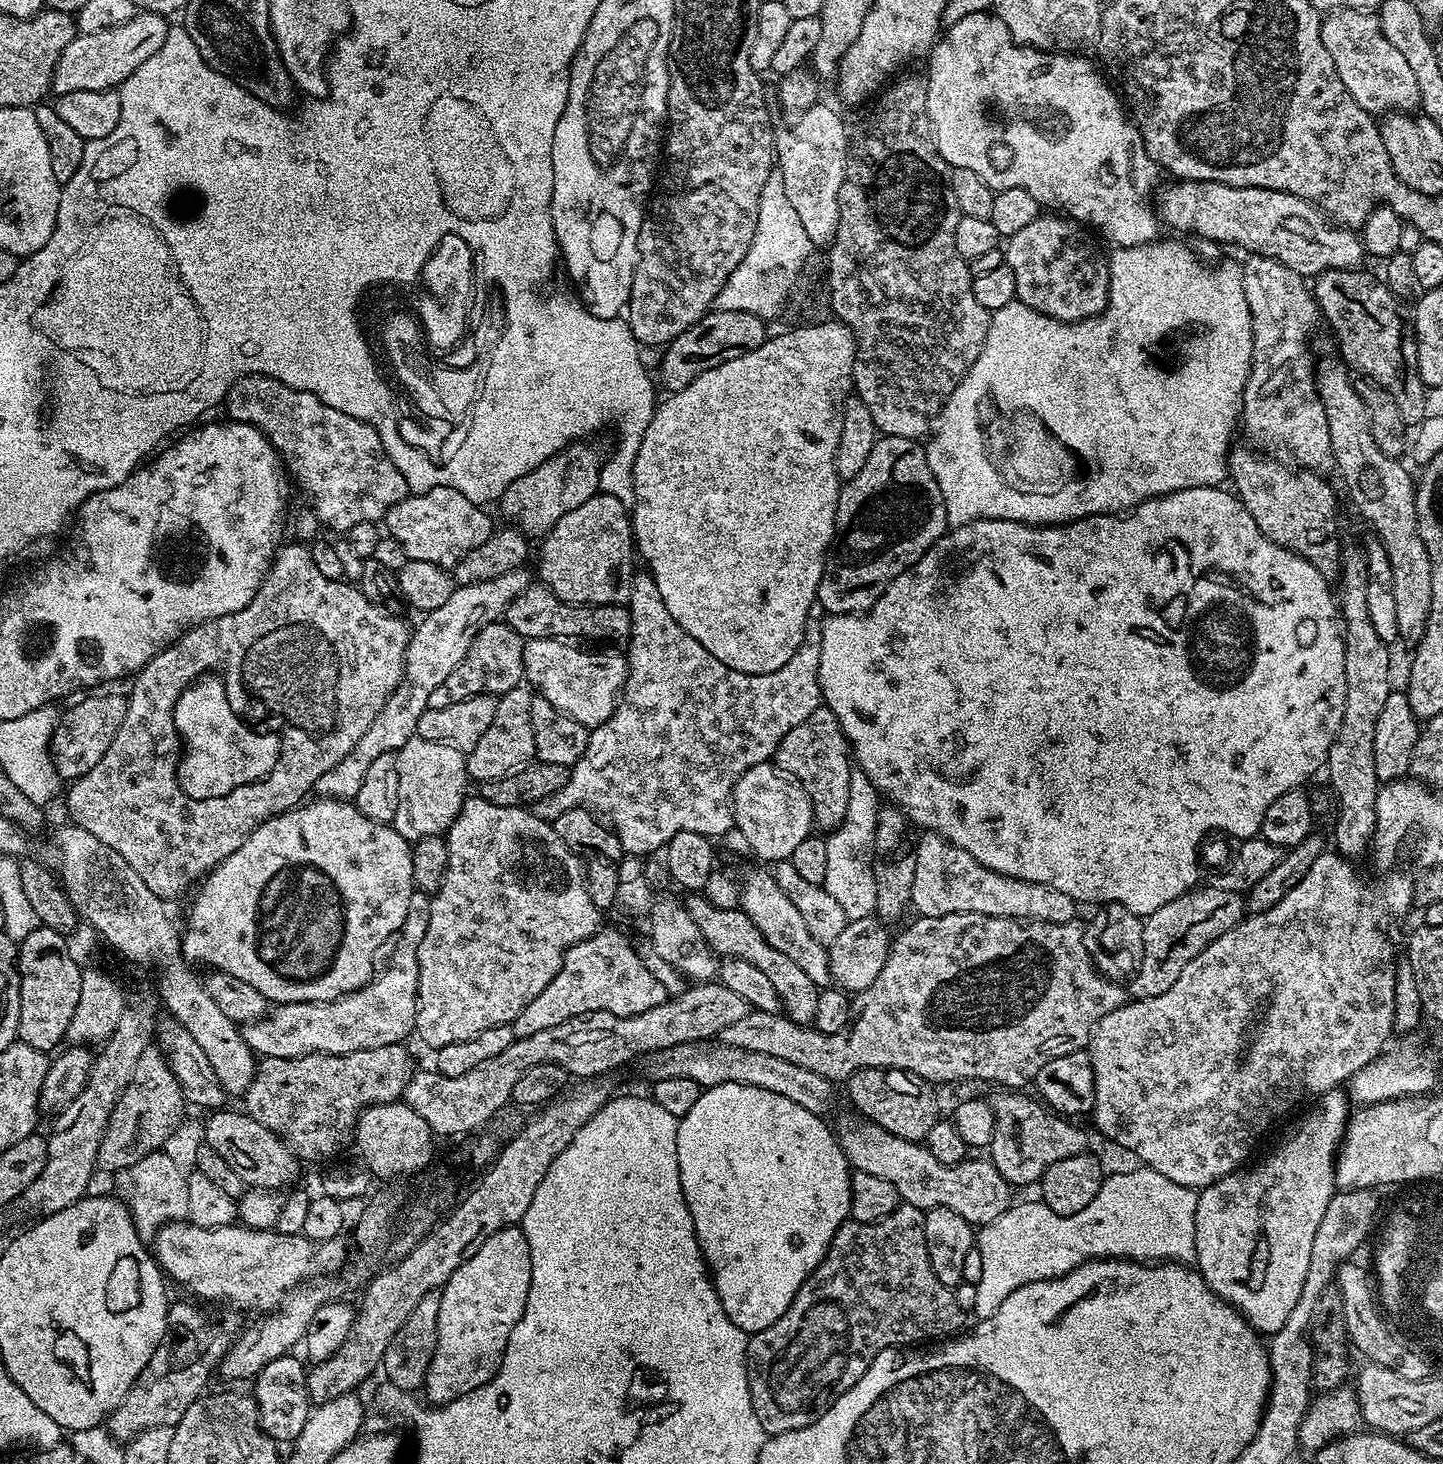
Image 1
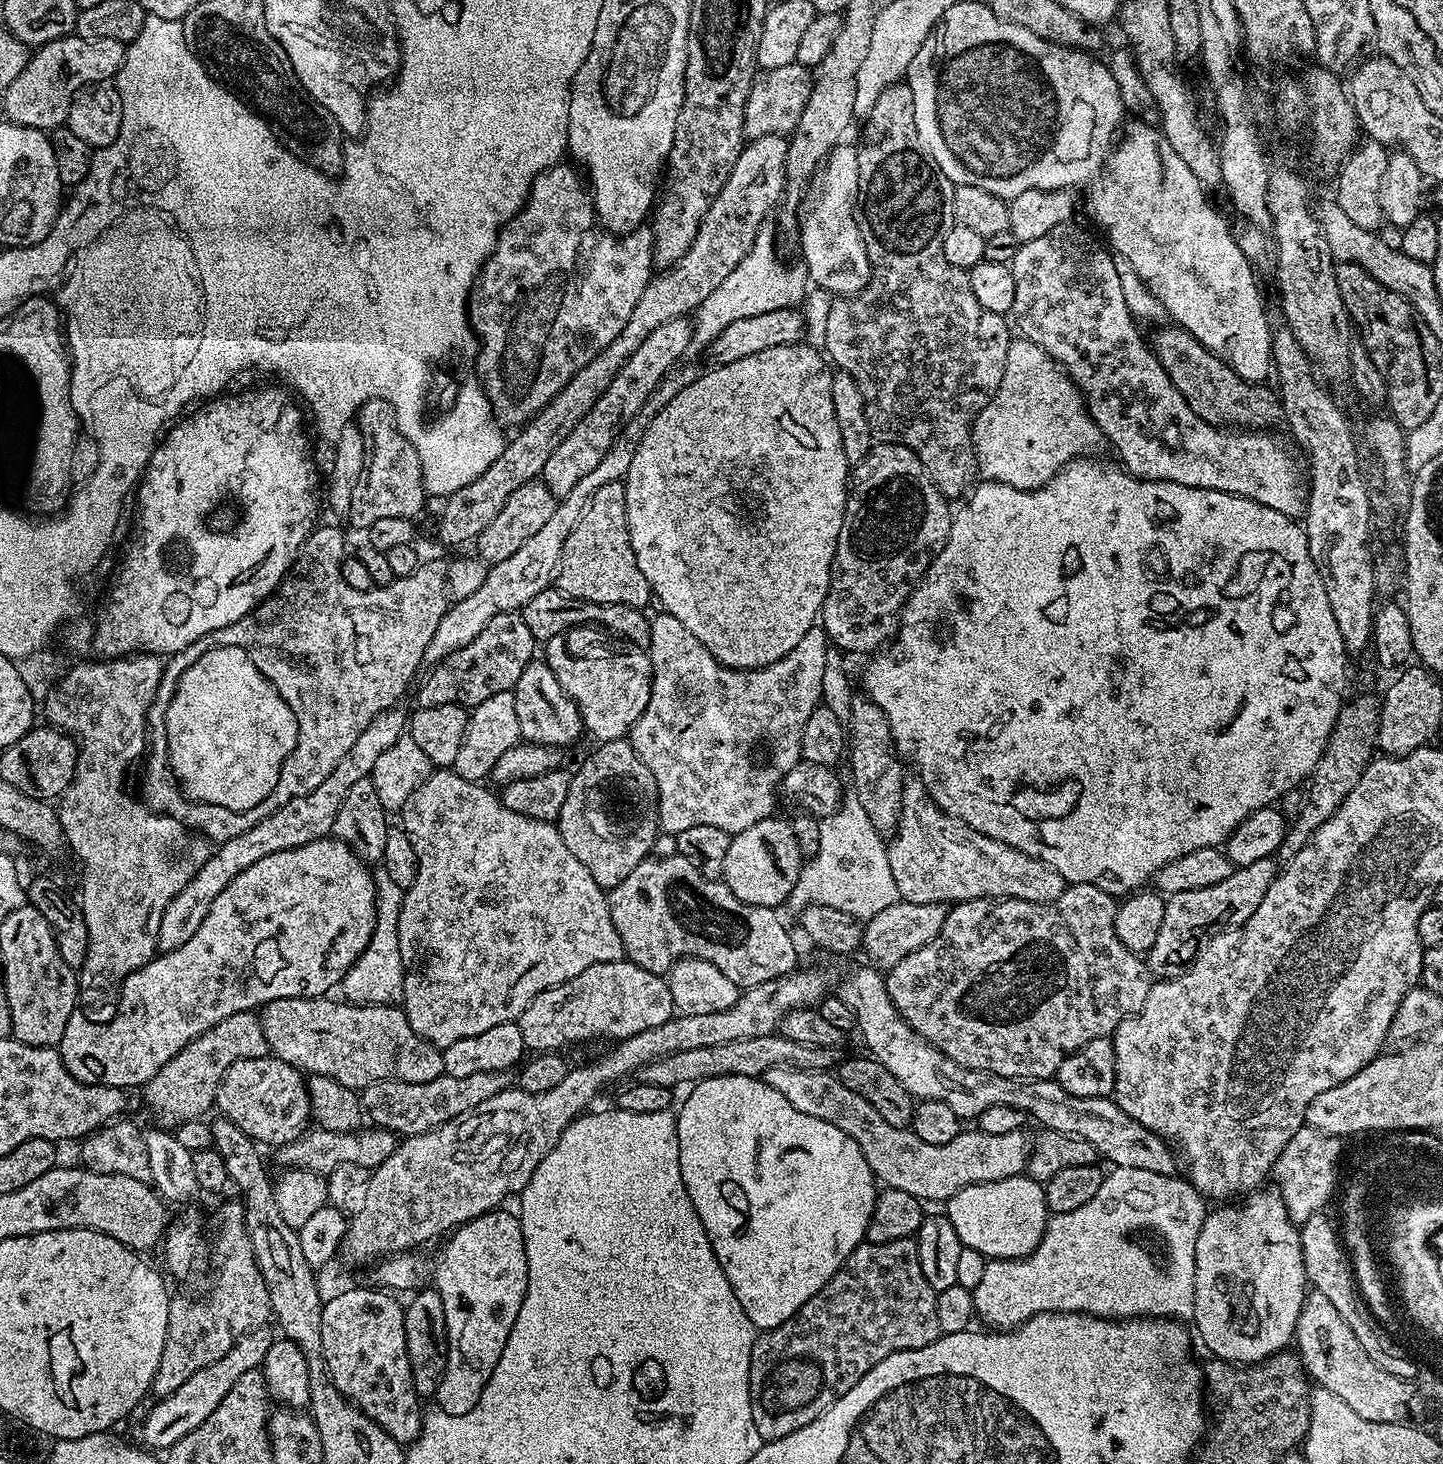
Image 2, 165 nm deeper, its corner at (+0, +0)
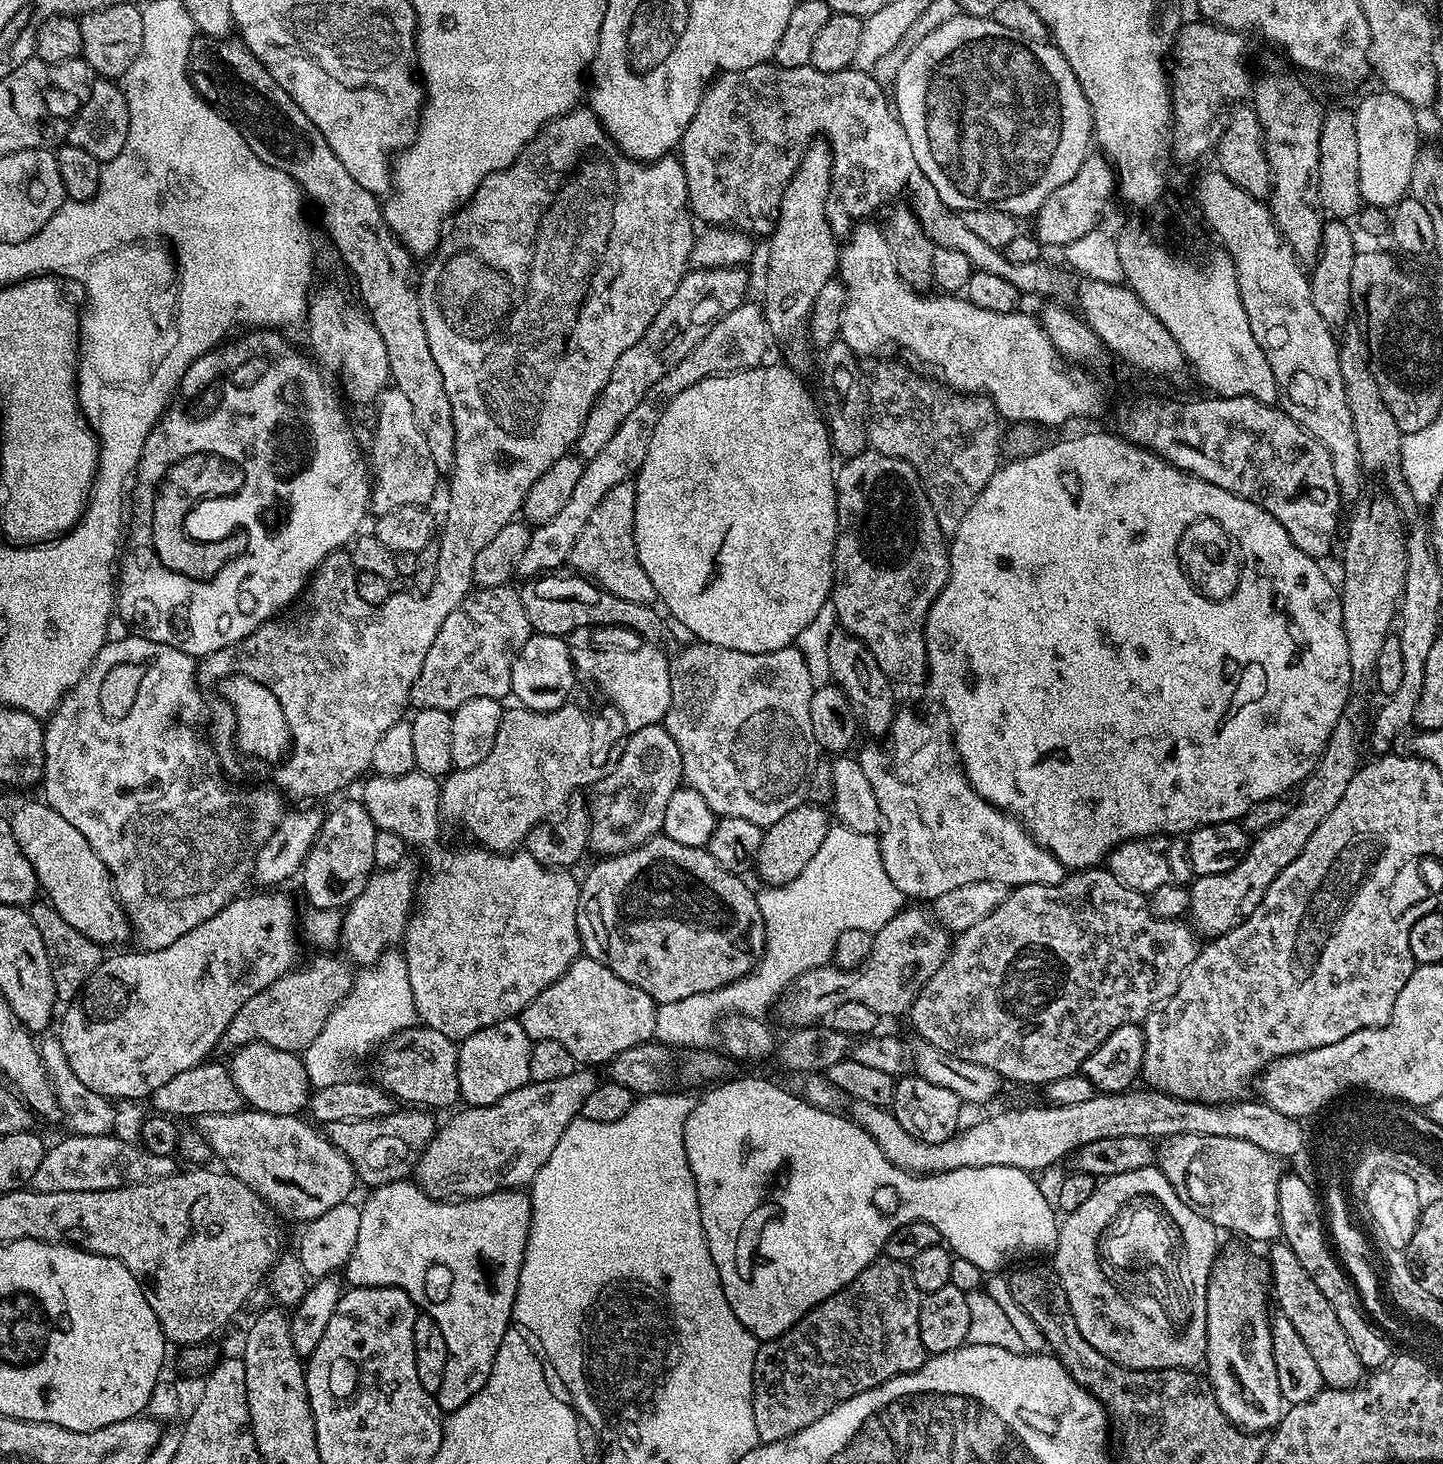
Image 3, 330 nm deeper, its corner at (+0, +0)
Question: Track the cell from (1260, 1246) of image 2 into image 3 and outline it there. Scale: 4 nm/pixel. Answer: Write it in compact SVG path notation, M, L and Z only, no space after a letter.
M1228 1248L1215 1257L1211 1265L1212 1277L1206 1293L1206 1315L1208 1317L1208 1355L1206 1379L1216 1394L1216 1401L1231 1424L1246 1432L1264 1434L1279 1424L1282 1415L1282 1397L1278 1386L1278 1370L1272 1366L1272 1339L1269 1326L1271 1321L1264 1320L1264 1292L1266 1296L1266 1272L1256 1265L1252 1256L1247 1256L1240 1248Z

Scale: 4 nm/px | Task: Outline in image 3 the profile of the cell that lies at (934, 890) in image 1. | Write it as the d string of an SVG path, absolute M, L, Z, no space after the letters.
M904 710L897 711L895 718L892 720L892 731L890 735L887 737L886 743L888 743L888 748L879 748L879 743L876 742L868 742L872 744L868 744L864 749L858 753L858 759L860 761L860 765L862 766L862 774L866 774L866 778L870 778L870 786L874 790L874 798L878 798L878 810L880 811L880 818L882 821L882 831L879 833L878 839L880 842L880 853L882 854L882 866L886 866L886 874L890 874L890 882L894 882L894 886L898 886L898 890L900 893L906 898L914 899L916 902L924 902L920 900L928 900L928 902L935 902L935 900L941 896L942 894L946 894L946 890L954 890L958 886L966 886L966 882L1002 882L1003 884L1007 884L1009 886L1019 886L1021 884L1037 884L1038 886L1054 886L1055 884L1060 884L1064 881L1064 877L1066 875L1066 869L1062 862L1058 862L1058 858L1054 858L1054 854L1050 854L1050 850L1046 850L1038 841L1029 834L1028 829L1024 827L1023 824L1020 823L1019 820L1016 819L1015 816L999 809L995 808L993 804L990 802L986 802L983 800L979 794L973 790L970 786L970 782L967 778L964 777L964 765L960 762L960 754L956 751L956 741L954 739L954 733L952 730L952 724L948 720L947 712L943 710L936 710L936 713L933 716L919 716L916 712L904 712Z

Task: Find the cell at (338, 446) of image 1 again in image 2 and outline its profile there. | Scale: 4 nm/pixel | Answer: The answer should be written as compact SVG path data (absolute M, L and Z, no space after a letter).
M368 400L360 407L358 423L366 441L366 475L362 487L354 490L354 502L347 519L352 520L354 527L367 530L382 518L416 518L426 501L422 462L418 462L418 450L402 438L392 404Z

